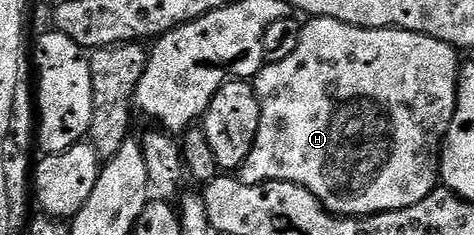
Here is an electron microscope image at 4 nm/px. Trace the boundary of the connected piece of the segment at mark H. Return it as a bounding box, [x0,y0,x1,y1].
[239,17,458,218]

